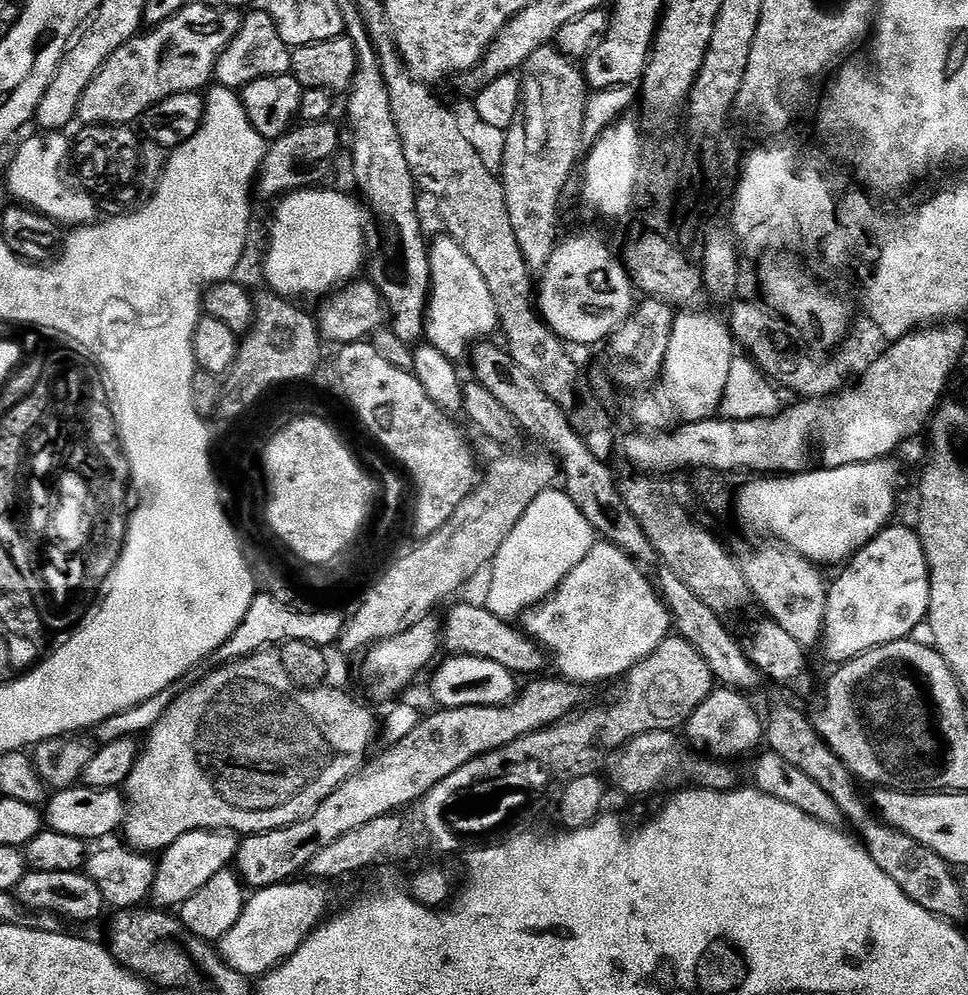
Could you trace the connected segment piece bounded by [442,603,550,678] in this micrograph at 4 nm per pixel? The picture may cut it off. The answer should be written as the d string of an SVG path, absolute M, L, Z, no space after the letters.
M483 603L456 604L442 620L442 644L447 651L460 656L474 658L490 658L498 662L498 666L506 666L506 670L516 673L520 678L532 678L544 667L549 667L550 656L541 644L529 638L515 623L503 616L496 616Z

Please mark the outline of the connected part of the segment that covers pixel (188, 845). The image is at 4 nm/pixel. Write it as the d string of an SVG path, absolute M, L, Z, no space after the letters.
M194 830L190 834L182 834L178 842L159 853L151 899L157 900L155 903L161 909L179 909L191 896L198 894L198 890L202 890L202 886L206 886L214 874L225 871L235 861L239 848L240 840L234 832Z

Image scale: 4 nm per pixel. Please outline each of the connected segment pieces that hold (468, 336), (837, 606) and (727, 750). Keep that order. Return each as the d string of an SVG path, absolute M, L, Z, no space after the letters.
M441 234L430 244L428 253L430 258L430 274L432 275L432 294L428 301L428 318L426 321L426 336L430 343L446 358L457 362L463 361L464 356L469 355L474 342L479 342L493 335L500 326L500 319L496 313L496 303L494 298L490 298L490 286L486 286L486 278L478 271L478 266L474 266L474 261L466 255L466 250L454 242L454 238L447 234Z
M896 522L884 528L871 542L855 553L843 568L844 573L836 581L831 581L828 589L824 619L822 649L824 648L824 656L832 666L845 664L847 660L852 660L863 652L869 652L883 644L907 640L915 633L912 631L919 624L921 627L927 621L930 606L930 574L926 554L922 550L922 542L915 527L903 528Z
M727 686L713 687L712 693L690 714L682 732L687 743L693 749L713 758L732 758L740 756L751 748L759 749L764 734L764 724L756 717L756 708L752 705L751 695Z

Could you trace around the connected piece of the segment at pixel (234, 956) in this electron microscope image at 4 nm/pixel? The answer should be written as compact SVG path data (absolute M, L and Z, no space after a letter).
M289 882L257 888L247 897L242 918L218 942L221 958L247 978L263 978L290 959L300 949L308 935L320 927L328 908L328 892L323 883Z

